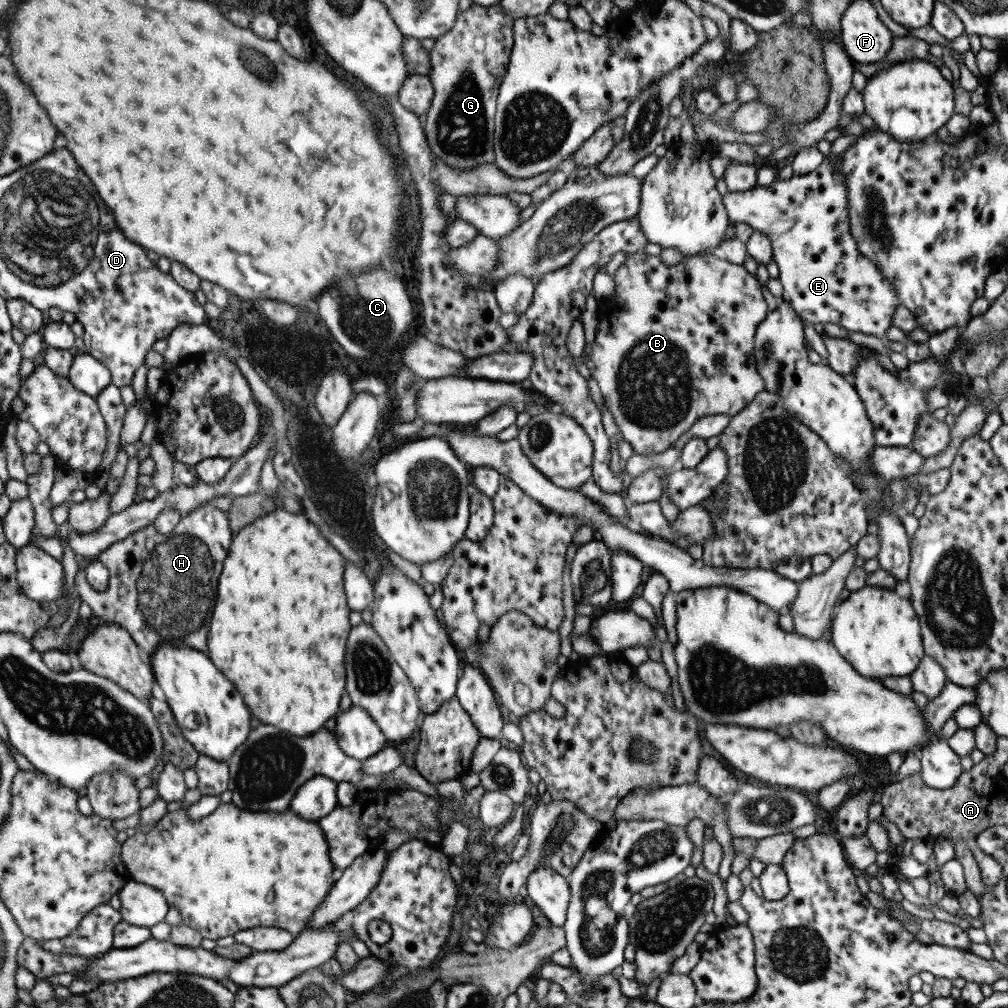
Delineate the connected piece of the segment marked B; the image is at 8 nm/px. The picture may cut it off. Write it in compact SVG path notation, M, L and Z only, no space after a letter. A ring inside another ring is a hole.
M644 252L626 253L624 262L615 270L613 276L613 294L600 302L597 308L597 325L593 341L582 349L584 365L589 370L591 378L596 380L602 394L604 406L611 413L622 439L629 442L633 453L645 456L654 456L672 446L696 420L711 414L727 414L730 417L737 414L745 405L754 399L754 396L764 390L763 379L758 375L754 363L753 337L757 325L768 313L767 305L760 293L758 280L751 275L741 264L731 264L721 258L717 252L707 252L705 255L690 256L681 259L673 266L665 266L659 256ZM716 358L722 358L722 365L718 367Z

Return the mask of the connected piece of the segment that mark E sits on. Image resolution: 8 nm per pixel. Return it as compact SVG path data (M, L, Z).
M840 154L832 156L824 155L824 157L821 164L807 174L801 176L792 175L788 180L778 179L771 182L767 187L754 187L753 189L747 189L743 192L726 193L722 196L726 216L731 224L743 222L743 224L748 224L753 231L762 232L768 236L772 260L778 268L776 279L781 283L783 299L791 305L791 308L797 313L799 319L805 320L805 323L810 323L811 325L831 323L839 325L848 332L859 332L864 335L884 338L885 331L891 327L891 314L893 314L895 306L899 305L898 300L896 299L894 290L890 286L890 282L882 278L878 268L870 262L870 260L867 260L864 256L859 256L855 242L853 242L853 238L849 236L847 189L845 189L845 179L843 179L842 174L838 172L838 168L840 167Z

